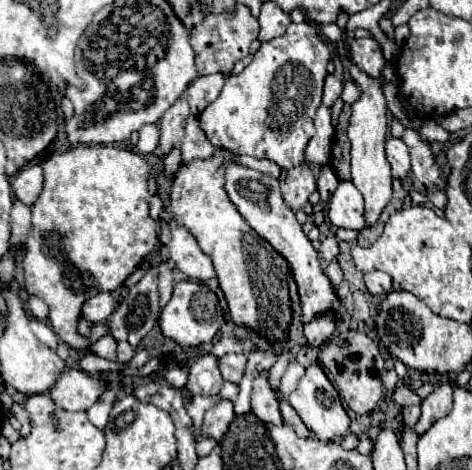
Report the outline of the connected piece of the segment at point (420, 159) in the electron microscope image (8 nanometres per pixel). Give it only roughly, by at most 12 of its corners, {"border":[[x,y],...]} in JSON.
{"border":[[417,129],[401,139],[413,175],[427,189],[441,185],[443,169]]}

